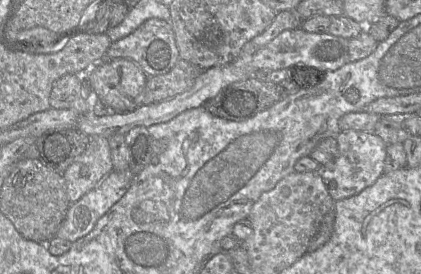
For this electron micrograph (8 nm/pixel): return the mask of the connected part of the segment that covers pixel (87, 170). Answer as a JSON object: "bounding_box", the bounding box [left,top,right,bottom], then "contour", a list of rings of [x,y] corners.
{"bounding_box":[64,137,113,203],"contour":[[[91,137],[86,150],[75,158],[64,173],[66,193],[75,203],[113,171],[109,139]]]}

